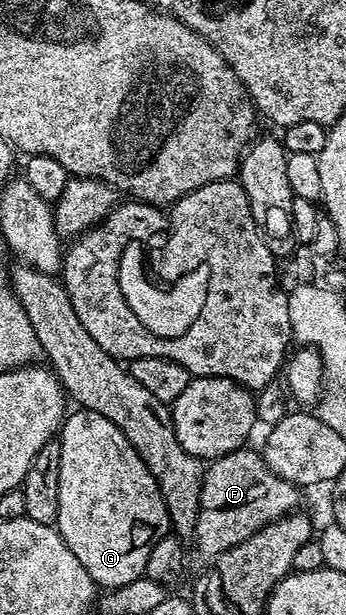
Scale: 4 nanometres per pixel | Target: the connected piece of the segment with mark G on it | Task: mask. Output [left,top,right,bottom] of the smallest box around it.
[56,408,171,589]

